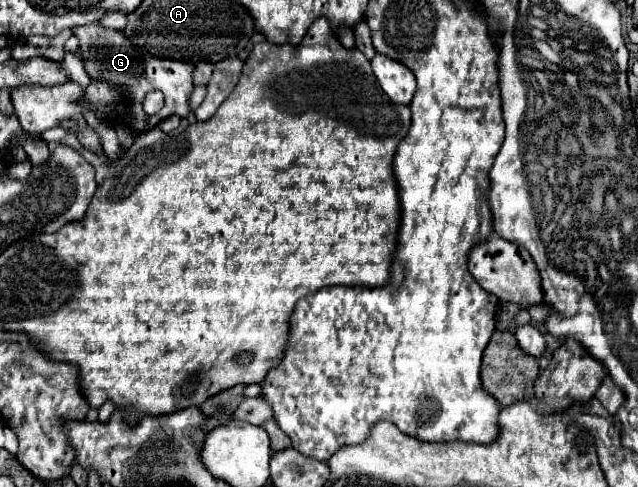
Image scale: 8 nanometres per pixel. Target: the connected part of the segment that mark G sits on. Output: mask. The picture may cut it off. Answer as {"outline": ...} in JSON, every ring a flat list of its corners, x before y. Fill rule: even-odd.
{"outline":[[101,23,85,25,85,27,75,27,73,35,79,37,79,55,85,63,85,71,93,81,105,81,109,85,119,85,125,89,125,99,127,99,127,111,119,111,119,115,131,115,129,127,135,133,145,133,153,129,159,121,167,119,169,115,179,115,185,117,189,115,187,99,193,91,193,65,165,59,165,57,153,57,151,53,141,53,121,31,117,29,107,29],[159,89,165,95,165,105,159,113,147,115,141,107,141,101,147,91]]}

